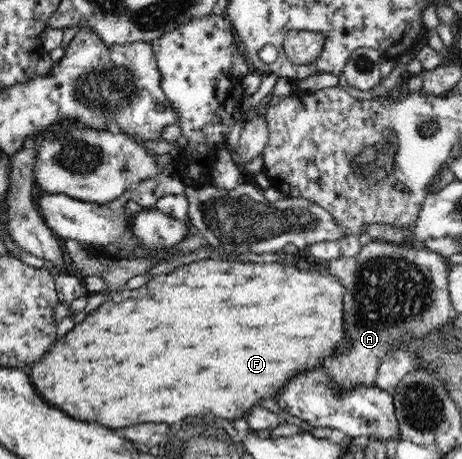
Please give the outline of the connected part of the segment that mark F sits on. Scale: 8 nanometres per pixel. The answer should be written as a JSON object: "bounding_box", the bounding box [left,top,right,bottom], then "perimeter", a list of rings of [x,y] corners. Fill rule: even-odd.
{"bounding_box":[27,259,346,431],"perimeter":[[[200,259],[194,263],[188,263],[176,268],[167,275],[158,275],[148,278],[146,283],[138,289],[122,289],[114,293],[114,297],[104,301],[96,311],[87,315],[81,323],[76,324],[72,331],[66,333],[66,337],[58,339],[53,347],[35,361],[27,371],[33,382],[34,389],[41,394],[44,401],[56,409],[77,418],[78,421],[92,421],[104,427],[119,431],[128,425],[136,425],[146,422],[158,423],[164,421],[173,424],[192,415],[220,415],[227,420],[244,417],[250,408],[258,406],[258,399],[270,399],[274,393],[296,373],[312,369],[314,365],[324,363],[332,357],[334,349],[342,347],[346,343],[346,331],[344,327],[344,286],[340,280],[329,274],[320,274],[319,271],[300,270],[296,266],[284,266],[278,263],[260,264],[234,262],[231,260]]]}

